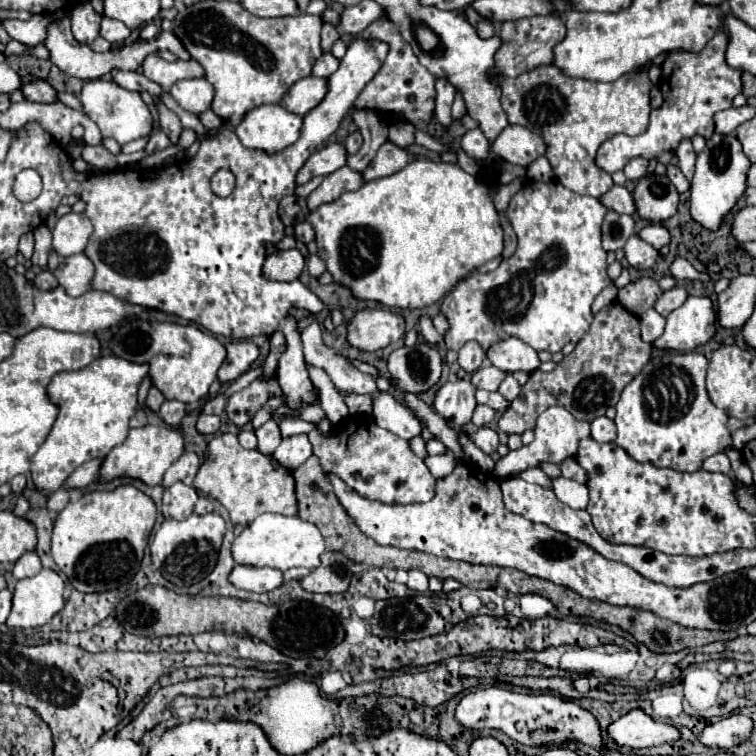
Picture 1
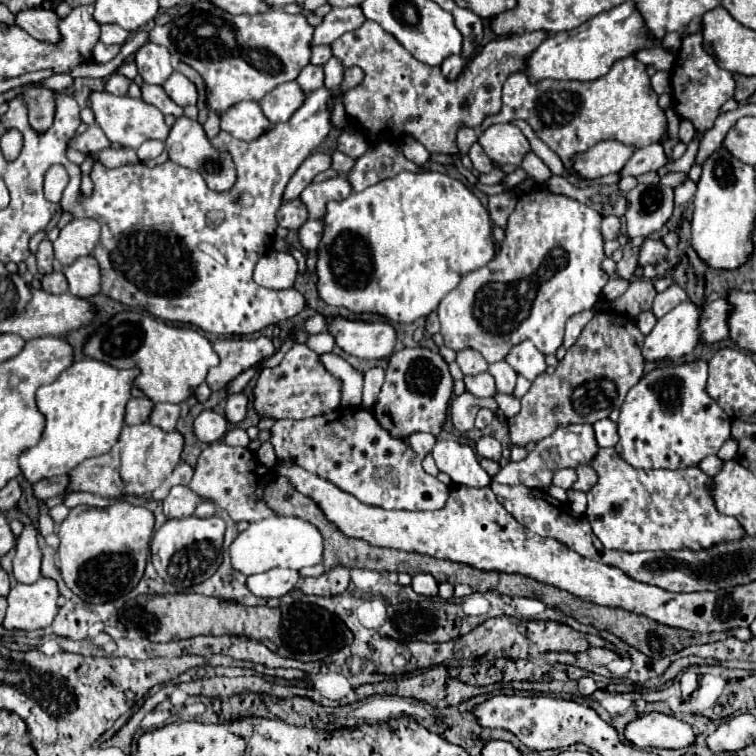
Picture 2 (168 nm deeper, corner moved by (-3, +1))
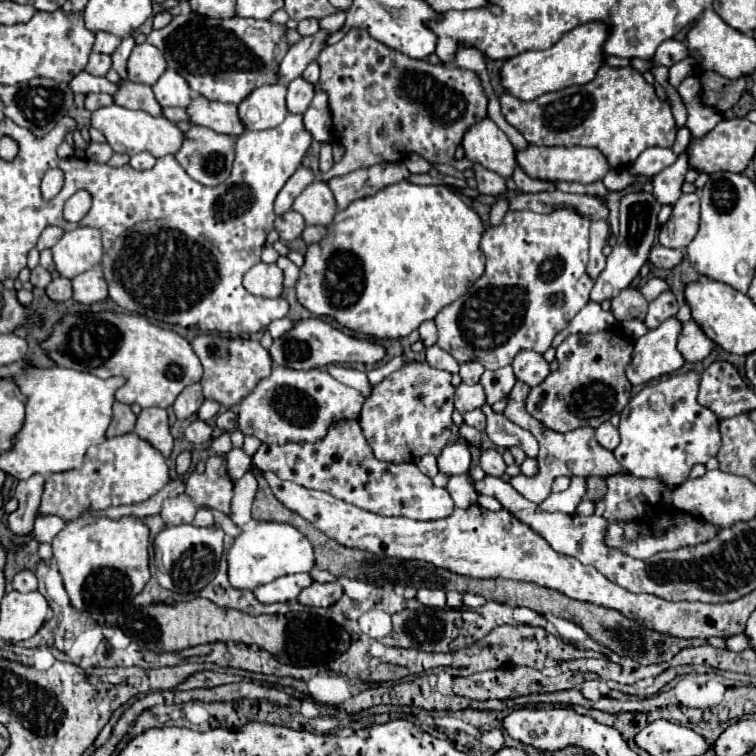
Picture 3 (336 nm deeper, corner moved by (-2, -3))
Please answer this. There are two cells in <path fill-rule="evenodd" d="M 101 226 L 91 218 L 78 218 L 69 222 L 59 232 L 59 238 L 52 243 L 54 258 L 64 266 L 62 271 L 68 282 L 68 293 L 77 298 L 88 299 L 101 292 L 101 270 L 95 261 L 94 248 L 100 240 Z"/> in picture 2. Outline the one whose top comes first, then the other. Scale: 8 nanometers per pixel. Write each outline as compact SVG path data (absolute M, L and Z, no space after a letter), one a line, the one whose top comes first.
M91 218L74 219L61 229L59 238L52 243L54 258L67 268L79 258L91 256L100 235L99 222Z
M93 255L79 258L62 271L68 282L68 293L88 299L101 292L101 270Z

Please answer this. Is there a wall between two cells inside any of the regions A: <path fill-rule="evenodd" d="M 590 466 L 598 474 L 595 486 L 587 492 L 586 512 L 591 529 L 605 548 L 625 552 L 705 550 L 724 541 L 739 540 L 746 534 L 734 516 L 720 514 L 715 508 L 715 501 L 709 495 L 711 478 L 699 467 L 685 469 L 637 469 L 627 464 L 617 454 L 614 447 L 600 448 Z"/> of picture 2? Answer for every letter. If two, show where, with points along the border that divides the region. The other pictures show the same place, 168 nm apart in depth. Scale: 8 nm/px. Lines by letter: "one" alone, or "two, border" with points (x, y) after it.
A: one

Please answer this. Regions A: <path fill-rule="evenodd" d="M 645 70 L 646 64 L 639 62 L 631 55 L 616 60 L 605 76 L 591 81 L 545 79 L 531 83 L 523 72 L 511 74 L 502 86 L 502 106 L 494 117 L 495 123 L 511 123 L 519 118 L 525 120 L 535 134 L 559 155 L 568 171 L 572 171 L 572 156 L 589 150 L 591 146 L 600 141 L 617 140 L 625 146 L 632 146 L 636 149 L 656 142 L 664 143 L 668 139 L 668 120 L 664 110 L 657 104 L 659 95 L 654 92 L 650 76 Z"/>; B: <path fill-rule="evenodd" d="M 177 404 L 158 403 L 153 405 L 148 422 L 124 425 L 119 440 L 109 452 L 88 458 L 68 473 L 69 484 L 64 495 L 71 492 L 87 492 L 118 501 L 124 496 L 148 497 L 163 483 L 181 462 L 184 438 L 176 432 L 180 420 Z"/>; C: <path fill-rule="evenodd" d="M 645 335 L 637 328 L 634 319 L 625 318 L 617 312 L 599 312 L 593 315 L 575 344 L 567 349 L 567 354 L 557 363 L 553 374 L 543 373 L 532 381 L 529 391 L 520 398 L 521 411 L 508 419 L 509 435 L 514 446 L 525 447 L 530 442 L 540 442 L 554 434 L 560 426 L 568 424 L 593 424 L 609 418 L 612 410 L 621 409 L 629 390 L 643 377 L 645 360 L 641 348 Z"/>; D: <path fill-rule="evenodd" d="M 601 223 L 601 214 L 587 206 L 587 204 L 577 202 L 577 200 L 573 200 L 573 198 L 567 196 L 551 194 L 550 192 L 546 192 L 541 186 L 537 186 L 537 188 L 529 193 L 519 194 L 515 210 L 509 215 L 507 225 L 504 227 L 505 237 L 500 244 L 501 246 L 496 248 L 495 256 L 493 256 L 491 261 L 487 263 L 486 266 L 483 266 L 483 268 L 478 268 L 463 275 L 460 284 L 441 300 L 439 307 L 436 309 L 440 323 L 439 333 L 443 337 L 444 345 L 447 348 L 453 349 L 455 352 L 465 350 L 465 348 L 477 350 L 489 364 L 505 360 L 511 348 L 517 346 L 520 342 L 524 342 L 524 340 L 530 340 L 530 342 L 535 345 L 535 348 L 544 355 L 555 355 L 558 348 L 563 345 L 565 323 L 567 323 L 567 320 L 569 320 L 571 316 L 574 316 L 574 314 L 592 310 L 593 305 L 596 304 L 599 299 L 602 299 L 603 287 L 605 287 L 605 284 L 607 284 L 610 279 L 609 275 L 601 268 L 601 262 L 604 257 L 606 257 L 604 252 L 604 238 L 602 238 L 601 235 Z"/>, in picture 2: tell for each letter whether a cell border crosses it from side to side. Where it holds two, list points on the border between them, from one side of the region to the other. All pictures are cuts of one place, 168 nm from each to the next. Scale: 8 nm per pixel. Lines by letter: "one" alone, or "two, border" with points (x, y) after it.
A: one
B: two, border (148, 422), (160, 427), (164, 431), (175, 431)
C: one
D: one

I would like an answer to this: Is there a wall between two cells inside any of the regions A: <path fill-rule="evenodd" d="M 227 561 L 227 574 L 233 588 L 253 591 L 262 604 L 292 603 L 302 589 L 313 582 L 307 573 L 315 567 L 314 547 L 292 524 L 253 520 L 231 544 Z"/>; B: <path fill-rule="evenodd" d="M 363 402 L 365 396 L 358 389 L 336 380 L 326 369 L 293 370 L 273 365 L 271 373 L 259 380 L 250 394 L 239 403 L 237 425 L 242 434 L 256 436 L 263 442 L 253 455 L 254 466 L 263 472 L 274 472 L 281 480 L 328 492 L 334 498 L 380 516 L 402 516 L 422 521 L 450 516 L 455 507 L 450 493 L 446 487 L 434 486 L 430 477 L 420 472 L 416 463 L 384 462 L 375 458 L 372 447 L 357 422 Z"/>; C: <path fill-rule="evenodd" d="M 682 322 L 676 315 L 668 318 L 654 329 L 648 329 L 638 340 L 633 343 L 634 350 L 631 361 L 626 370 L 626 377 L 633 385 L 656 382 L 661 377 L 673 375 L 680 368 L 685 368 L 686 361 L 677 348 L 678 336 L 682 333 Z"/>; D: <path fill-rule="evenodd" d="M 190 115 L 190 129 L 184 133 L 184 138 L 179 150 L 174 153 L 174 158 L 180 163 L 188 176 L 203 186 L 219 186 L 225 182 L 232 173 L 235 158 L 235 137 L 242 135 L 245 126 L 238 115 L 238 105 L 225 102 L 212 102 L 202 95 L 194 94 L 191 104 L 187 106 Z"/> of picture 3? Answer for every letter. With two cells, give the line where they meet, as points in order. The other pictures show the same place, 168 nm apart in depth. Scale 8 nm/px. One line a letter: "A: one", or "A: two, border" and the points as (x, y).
A: two, border (306, 573), (288, 573), (276, 577), (272, 581), (262, 583), (252, 590)
B: two, border (356, 419), (338, 418), (315, 441), (289, 440), (282, 443), (263, 443)
C: one
D: two, border (191, 124), (203, 125), (219, 133), (225, 133), (234, 137)

